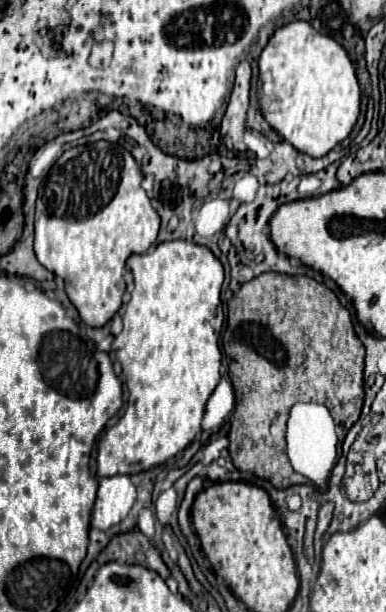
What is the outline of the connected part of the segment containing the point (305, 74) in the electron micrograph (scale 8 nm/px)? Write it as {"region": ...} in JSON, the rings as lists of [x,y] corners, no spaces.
{"region":[[[306,21],[282,25],[262,49],[258,69],[260,111],[294,149],[322,157],[350,135],[360,115],[360,87],[350,57],[332,37],[320,35]]]}

